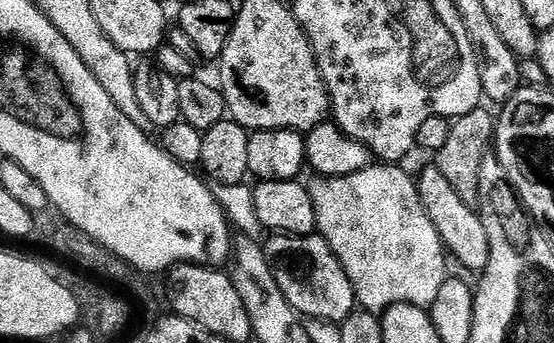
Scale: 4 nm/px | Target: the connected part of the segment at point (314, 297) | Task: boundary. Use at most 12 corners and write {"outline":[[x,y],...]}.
{"outline":[[317,232],[263,247],[299,313],[340,324],[358,303]]}

